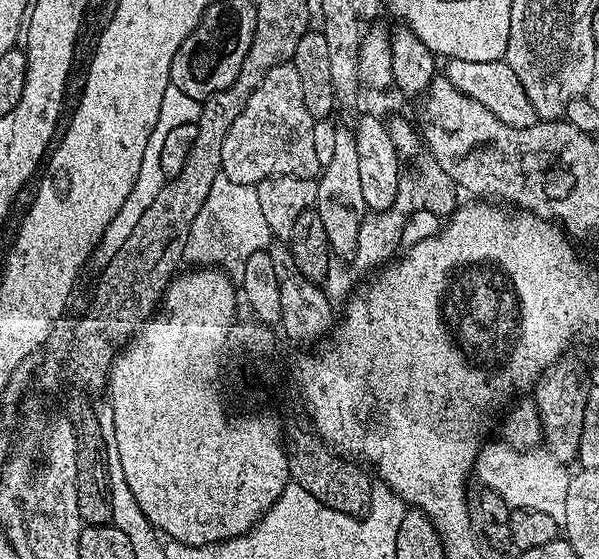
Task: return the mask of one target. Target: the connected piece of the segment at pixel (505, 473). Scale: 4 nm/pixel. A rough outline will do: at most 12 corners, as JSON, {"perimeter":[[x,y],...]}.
{"perimeter":[[480,445],[474,477],[513,508],[565,520],[572,471],[545,448]]}

